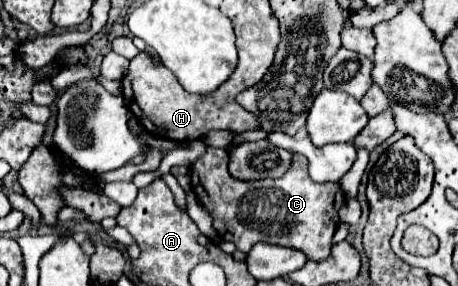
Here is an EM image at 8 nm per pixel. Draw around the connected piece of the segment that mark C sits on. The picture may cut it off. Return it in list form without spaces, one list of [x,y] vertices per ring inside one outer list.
[[[206,147],[206,151],[190,167],[194,195],[212,213],[214,225],[220,233],[224,233],[224,239],[234,241],[236,249],[242,253],[248,253],[258,241],[264,241],[302,249],[308,259],[314,261],[322,261],[330,255],[330,243],[340,223],[338,209],[342,207],[344,193],[338,183],[314,183],[306,171],[306,157],[300,153],[294,153],[292,157],[290,169],[278,179],[234,179],[226,167],[226,151],[214,147]]]

